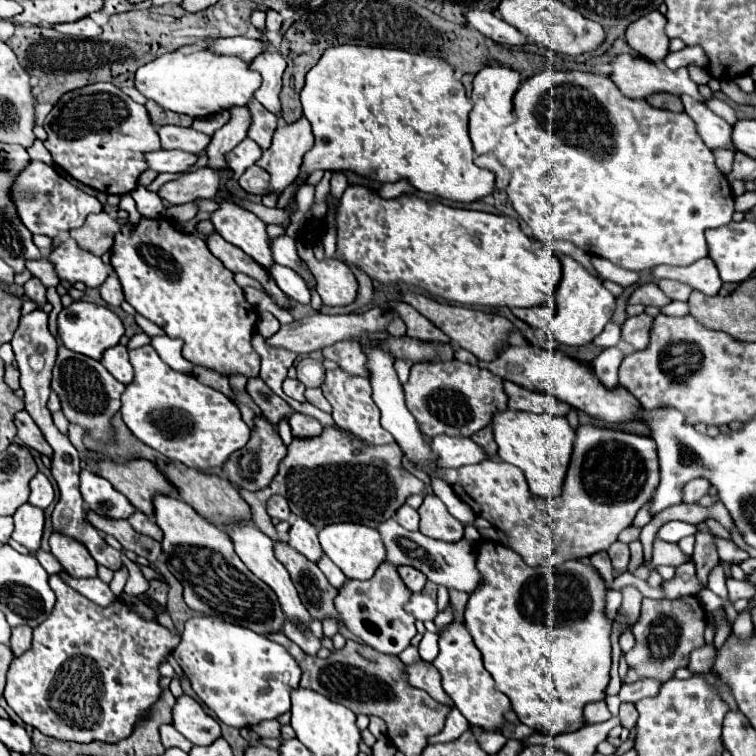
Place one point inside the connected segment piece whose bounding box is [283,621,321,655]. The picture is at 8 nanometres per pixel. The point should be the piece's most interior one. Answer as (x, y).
(310, 644)

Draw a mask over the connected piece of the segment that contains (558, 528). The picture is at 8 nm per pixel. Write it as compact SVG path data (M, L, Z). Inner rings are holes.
M595 425L577 427L577 441L563 483L563 493L557 499L535 497L529 491L523 473L517 467L499 459L485 459L481 463L457 469L437 469L435 473L437 477L445 479L465 503L473 507L477 517L485 517L493 527L505 531L509 535L507 547L517 551L523 557L523 561L531 567L557 567L569 559L581 559L597 551L607 551L609 545L617 541L617 535L633 523L635 513L653 497L653 489L657 489L659 481L657 449L653 445L653 439L623 431L611 431Z

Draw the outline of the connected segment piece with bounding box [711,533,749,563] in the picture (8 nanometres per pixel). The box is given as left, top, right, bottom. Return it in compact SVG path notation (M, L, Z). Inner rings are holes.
M711 533L711 537L715 539L717 543L717 553L721 557L721 561L727 561L727 563L741 563L745 557L749 557L743 549L739 549L731 539L721 539L717 537L715 533Z

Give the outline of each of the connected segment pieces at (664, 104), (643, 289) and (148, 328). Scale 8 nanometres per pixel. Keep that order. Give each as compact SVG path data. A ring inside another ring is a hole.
M653 93L647 97L647 103L659 109L669 109L669 111L683 111L681 99L671 95L671 93Z
M651 281L651 283L637 285L635 291L629 297L629 303L643 303L643 305L663 307L663 305L669 303L669 297L665 297L665 293L661 293L661 289Z
M136 314L134 317L136 323L148 336L154 337L159 335L165 335L165 332L160 327L158 327L148 319L144 318L143 316Z

